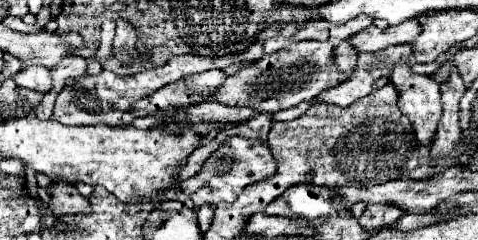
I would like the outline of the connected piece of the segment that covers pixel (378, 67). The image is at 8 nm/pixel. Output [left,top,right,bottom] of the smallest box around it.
[317,44,411,108]

